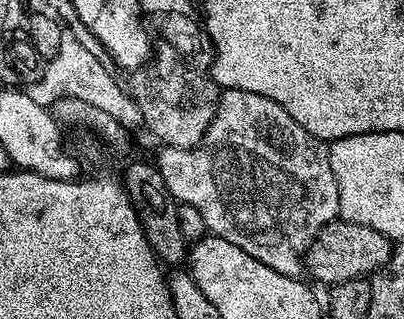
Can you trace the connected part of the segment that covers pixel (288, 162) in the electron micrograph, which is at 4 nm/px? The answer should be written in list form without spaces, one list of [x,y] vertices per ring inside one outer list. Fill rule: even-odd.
[[[224,89],[219,95],[215,114],[207,125],[203,141],[198,146],[193,146],[190,150],[186,150],[185,148],[164,145],[162,149],[159,159],[157,159],[157,165],[161,176],[165,180],[165,188],[169,188],[169,192],[175,198],[176,203],[193,204],[193,208],[197,208],[197,212],[201,212],[201,217],[205,220],[208,231],[214,237],[221,240],[229,240],[229,244],[237,244],[237,248],[241,248],[241,252],[249,252],[249,256],[253,256],[253,260],[261,260],[261,264],[273,268],[273,272],[281,272],[290,278],[299,278],[305,270],[304,258],[307,249],[311,247],[315,237],[330,222],[334,222],[340,217],[337,180],[333,176],[333,168],[327,155],[328,147],[323,139],[315,138],[309,132],[305,132],[305,128],[301,128],[301,124],[297,124],[297,120],[293,120],[293,116],[289,116],[289,112],[285,112],[285,108],[281,108],[281,104],[277,104],[265,96],[257,96],[257,92]]]

